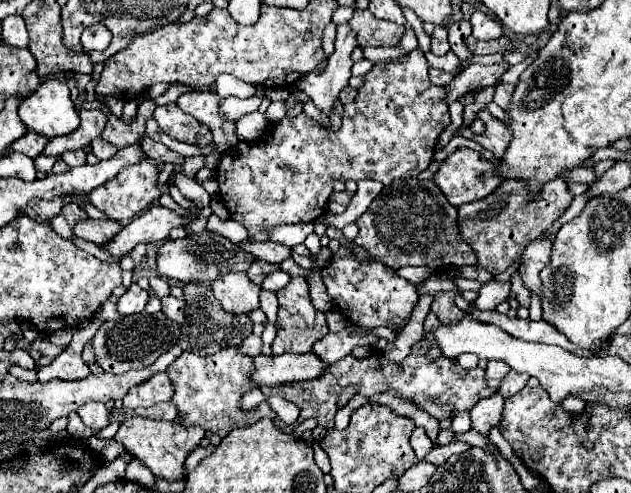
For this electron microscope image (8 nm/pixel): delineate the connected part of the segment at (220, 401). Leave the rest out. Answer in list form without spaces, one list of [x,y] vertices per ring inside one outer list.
[[[227,346],[211,356],[199,356],[191,352],[183,352],[183,358],[177,358],[171,368],[167,368],[167,376],[173,384],[173,398],[171,402],[177,406],[179,412],[185,412],[183,422],[185,424],[197,424],[209,430],[211,434],[217,434],[219,438],[225,438],[235,428],[245,428],[255,424],[261,418],[275,420],[277,414],[271,410],[269,402],[261,402],[253,410],[243,410],[239,406],[239,398],[253,390],[253,384],[249,382],[249,374],[253,372],[253,358],[243,356],[239,352],[239,346]]]

